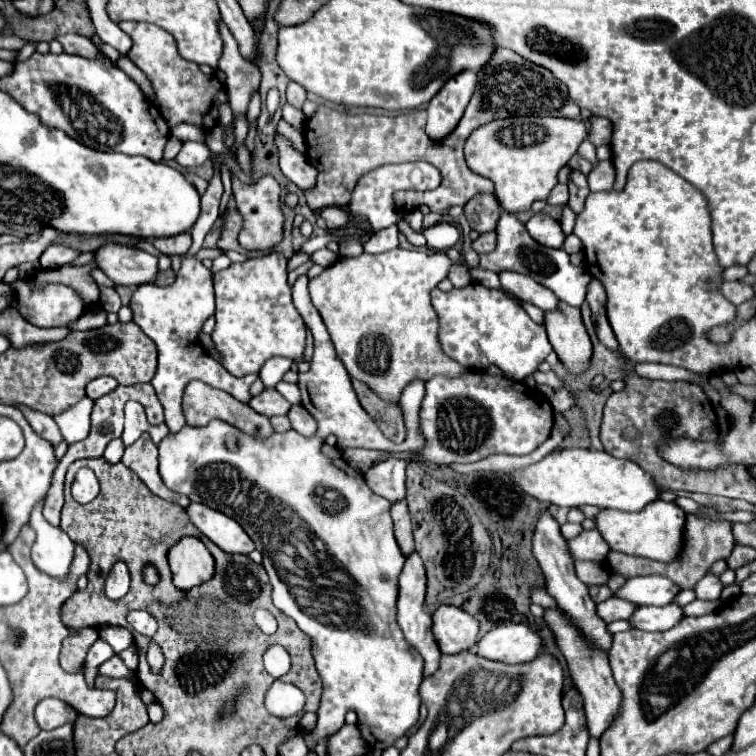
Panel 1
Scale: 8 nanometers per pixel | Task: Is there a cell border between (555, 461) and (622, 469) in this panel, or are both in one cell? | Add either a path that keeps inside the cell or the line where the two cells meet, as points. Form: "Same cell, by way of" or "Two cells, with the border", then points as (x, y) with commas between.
Same cell, by way of (589, 467)

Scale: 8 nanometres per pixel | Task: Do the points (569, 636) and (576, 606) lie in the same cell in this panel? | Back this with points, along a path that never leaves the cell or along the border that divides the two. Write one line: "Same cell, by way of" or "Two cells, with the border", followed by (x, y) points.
Two cells, with the border (557, 607), (561, 609), (573, 622), (573, 625), (597, 649), (608, 654)

